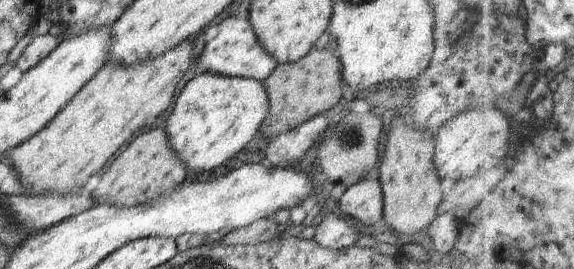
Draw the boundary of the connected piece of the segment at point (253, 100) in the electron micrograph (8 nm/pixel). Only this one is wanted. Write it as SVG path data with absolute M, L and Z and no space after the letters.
M201 73L199 77L189 81L176 100L175 107L167 120L165 135L169 137L171 149L181 157L185 165L188 165L189 175L192 172L202 173L213 167L219 167L237 155L255 137L269 111L269 97L263 89L263 82L223 77L223 75L213 75L213 73Z

